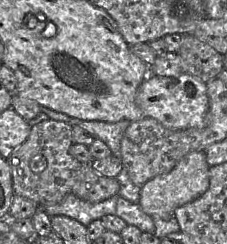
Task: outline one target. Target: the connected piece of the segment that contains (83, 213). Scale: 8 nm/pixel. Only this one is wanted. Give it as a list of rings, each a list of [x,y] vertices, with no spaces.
[[[69,193],[61,201],[40,208],[50,217],[63,215],[88,226],[92,221],[100,220],[106,215],[116,215],[116,202],[116,196],[102,202],[90,203]]]

